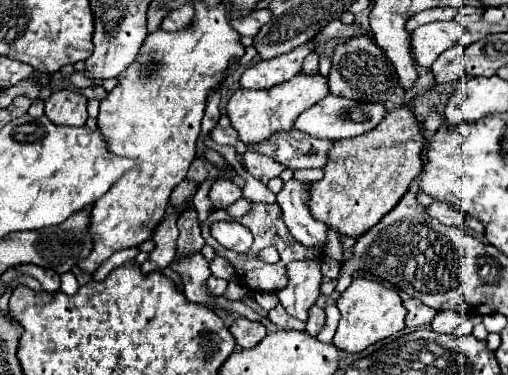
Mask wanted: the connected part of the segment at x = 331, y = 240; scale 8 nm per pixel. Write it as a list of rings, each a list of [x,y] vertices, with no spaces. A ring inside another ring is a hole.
[[[330,227],[327,228],[328,232],[328,243],[325,248],[325,255],[339,261],[344,262],[343,248],[340,242],[340,235],[332,230]]]

